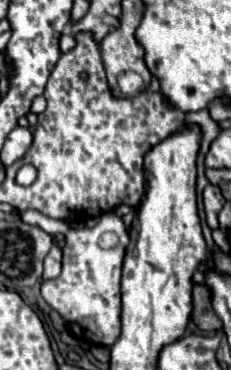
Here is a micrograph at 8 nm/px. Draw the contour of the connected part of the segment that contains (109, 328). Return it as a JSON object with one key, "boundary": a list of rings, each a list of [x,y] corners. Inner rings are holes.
{"boundary":[[[21,211],[19,213],[25,223],[39,225],[43,231],[49,233],[65,233],[67,243],[63,247],[63,271],[57,279],[43,281],[41,295],[43,299],[67,321],[69,331],[79,337],[87,339],[95,345],[113,345],[121,335],[121,265],[125,257],[125,249],[129,245],[129,233],[117,213],[101,215],[95,227],[83,229],[69,229],[65,221],[49,219],[39,211]],[[103,233],[117,233],[119,243],[113,249],[101,249],[99,237]]]}

